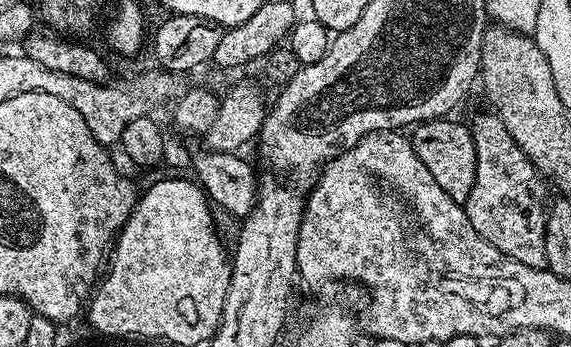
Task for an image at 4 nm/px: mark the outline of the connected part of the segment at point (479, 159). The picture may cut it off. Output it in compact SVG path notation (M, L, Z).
M495 111L480 112L470 120L474 152L476 154L476 177L470 190L470 198L463 201L464 213L470 218L470 226L478 230L490 246L502 250L514 262L531 268L547 268L546 218L550 195L549 181L526 158L522 146L510 138L510 130L500 121Z

